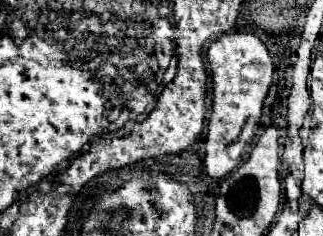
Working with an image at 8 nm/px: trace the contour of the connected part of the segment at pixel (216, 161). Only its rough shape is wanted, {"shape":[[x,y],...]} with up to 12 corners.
{"shape":[[223,33],[207,49],[213,111],[207,175],[239,165],[225,147],[261,115],[273,77],[265,43]]}

